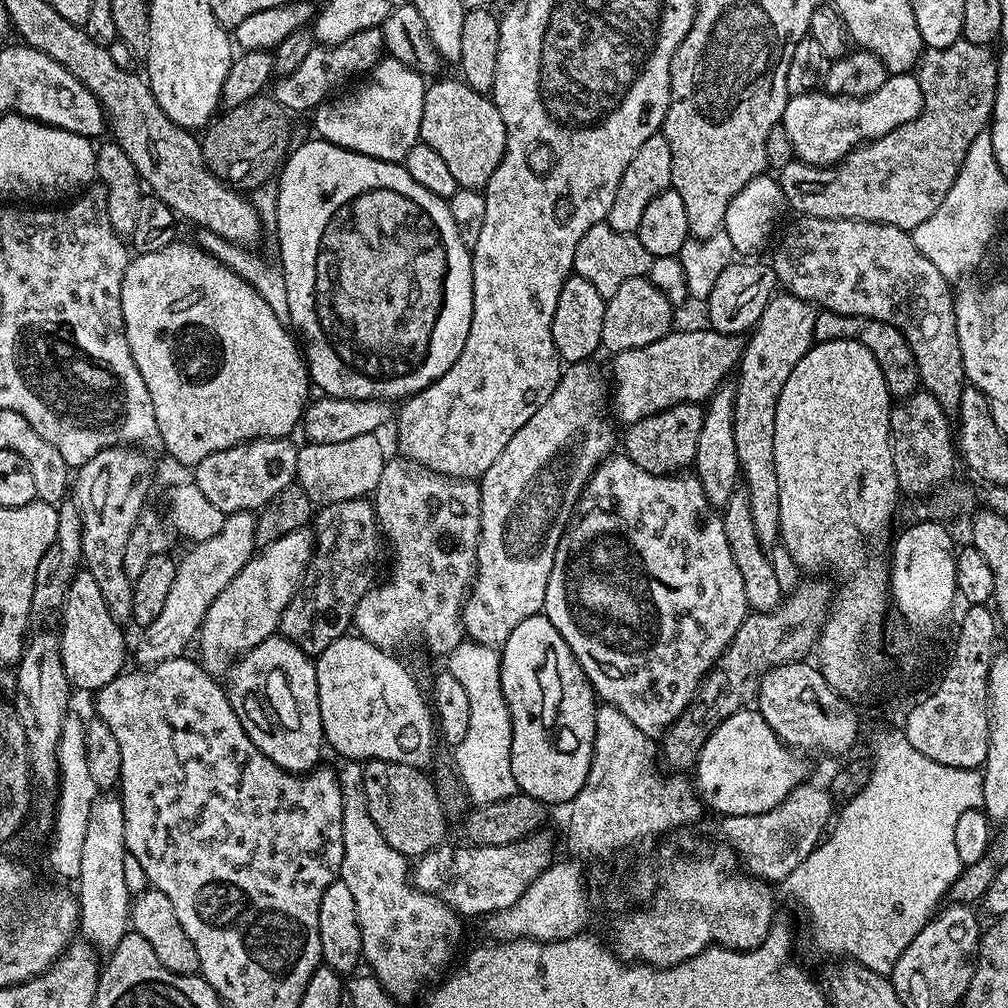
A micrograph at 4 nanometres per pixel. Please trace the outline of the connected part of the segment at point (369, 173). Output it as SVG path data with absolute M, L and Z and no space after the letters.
M311 139L301 148L296 146L291 149L290 155L279 169L276 189L274 231L280 239L278 264L286 282L291 327L302 341L302 355L308 365L311 383L315 387L317 384L323 395L351 400L401 401L403 398L416 395L438 378L442 378L442 374L446 374L446 370L450 370L450 366L458 362L458 354L462 354L462 346L466 346L466 334L470 334L472 317L471 251L464 245L462 238L458 238L458 226L454 226L454 218L450 218L447 200L430 194L426 186L418 186L418 182L410 178L403 163L358 154L350 151L349 148L340 148L336 144L331 144L328 140Z

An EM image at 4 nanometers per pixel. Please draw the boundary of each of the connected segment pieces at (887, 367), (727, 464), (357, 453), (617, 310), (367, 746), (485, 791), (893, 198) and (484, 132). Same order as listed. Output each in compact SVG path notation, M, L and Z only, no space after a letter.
M827 310L817 311L814 322L814 341L834 342L835 340L853 340L870 350L886 378L888 392L893 398L913 396L921 387L918 362L914 362L914 350L906 342L902 330L890 326L890 322L878 322L878 318L866 318L854 314L838 314Z
M725 382L717 388L714 395L706 401L702 430L698 434L698 450L694 461L694 474L702 482L702 490L713 508L723 510L730 502L730 494L738 487L740 463L738 450L734 447L734 398L736 385Z
M370 433L344 442L308 442L301 445L296 451L295 481L306 490L307 496L316 506L333 504L334 501L363 499L375 493L386 459L380 438L377 433Z
M647 276L630 278L630 282L622 282L622 286L607 297L602 318L602 345L612 354L634 350L638 346L650 346L650 342L658 342L658 338L673 331L672 312L674 306L668 301L668 295L658 290L658 286L654 286Z
M345 634L330 642L330 646L315 657L324 739L329 749L332 747L349 760L389 760L424 770L432 760L432 743L438 740L434 731L434 712L425 693L424 696L420 693L415 678L392 656L395 655L391 651L374 646L358 634Z
M465 638L446 657L446 671L454 674L458 682L462 682L466 695L470 697L470 730L466 730L466 738L455 745L454 767L473 805L498 802L502 798L515 796L518 791L514 782L514 770L510 770L512 723L506 698L502 694L500 653L499 647L475 644Z
M964 39L955 40L950 46L945 48L929 48L921 55L918 67L915 69L914 75L916 81L920 84L922 90L922 98L924 105L918 114L918 118L914 118L910 122L906 122L902 126L898 126L898 130L890 130L890 134L886 134L877 140L870 140L856 148L849 156L845 156L843 160L831 166L821 166L819 164L803 163L801 160L793 158L789 163L792 166L792 178L786 174L777 173L777 180L780 188L792 188L792 196L788 192L783 192L784 201L787 207L792 211L796 210L797 215L803 217L816 217L818 219L850 219L865 220L870 223L880 223L886 226L900 227L902 231L911 233L918 226L922 226L922 222L926 222L926 218L930 218L930 214L934 214L934 210L938 210L938 206L946 198L946 194L950 194L950 186L954 186L954 178L958 178L958 170L962 170L962 162L966 158L966 154L970 150L970 142L974 142L974 138L979 132L985 131L989 127L992 119L992 107L994 106L994 98L996 97L996 87L998 86L998 63L997 57L992 52L991 47L975 44L974 42L966 42Z
M455 79L440 80L425 87L420 140L446 161L457 186L483 190L490 182L490 174L498 170L498 162L502 162L506 126L493 100L485 93L475 92L463 79Z

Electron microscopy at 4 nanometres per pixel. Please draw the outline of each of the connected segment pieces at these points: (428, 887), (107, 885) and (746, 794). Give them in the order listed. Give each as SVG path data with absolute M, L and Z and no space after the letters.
M531 834L506 846L465 846L445 842L415 861L410 872L411 883L449 904L461 917L491 917L494 912L514 906L514 902L518 902L553 863L552 840L540 835Z
M100 794L90 807L90 818L86 827L86 838L83 839L82 864L78 885L78 932L83 943L92 945L100 954L111 954L122 942L130 930L130 894L126 890L126 873L122 871L122 862L126 855L124 847L124 804L119 795Z
M741 710L730 714L706 738L700 756L694 765L694 787L703 803L721 817L762 814L782 802L794 787L792 756L780 739L766 726L755 710Z

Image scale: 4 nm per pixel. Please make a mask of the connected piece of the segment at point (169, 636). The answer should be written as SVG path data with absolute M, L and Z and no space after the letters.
M251 512L227 513L222 530L218 530L218 534L214 534L214 538L206 538L206 542L192 544L189 552L184 557L179 557L174 582L170 586L170 594L166 594L166 603L162 605L158 618L154 618L154 622L143 625L141 632L144 633L141 634L140 641L136 644L136 660L140 663L137 665L151 666L185 655L189 651L188 643L191 640L193 643L194 637L199 633L200 624L204 621L206 610L214 602L214 598L218 594L222 594L222 590L226 590L226 586L239 574L242 566L246 566L246 562L252 559L257 548L256 516Z

